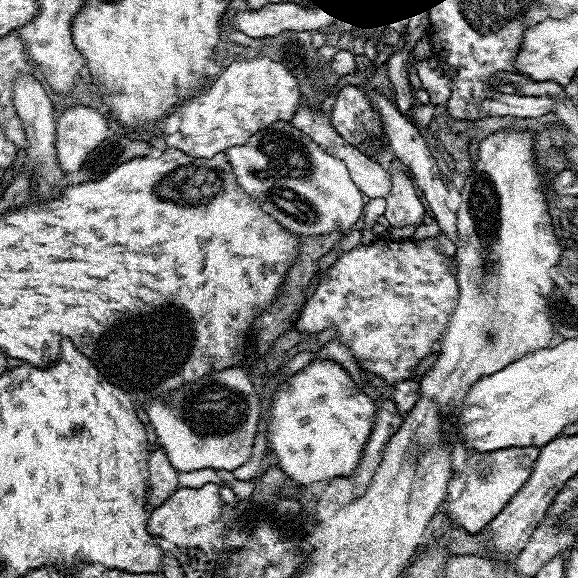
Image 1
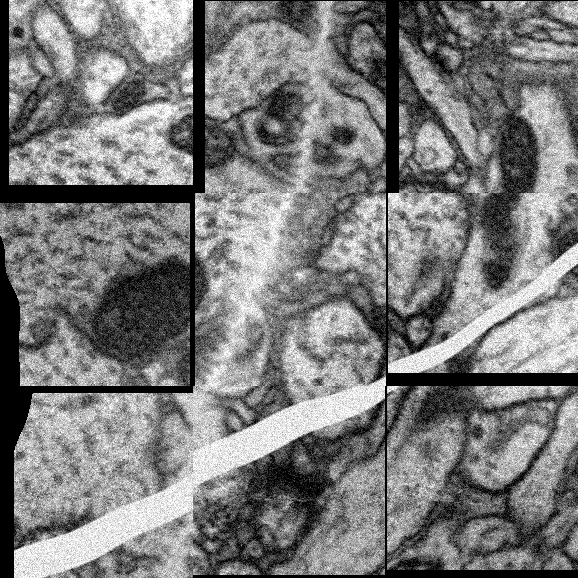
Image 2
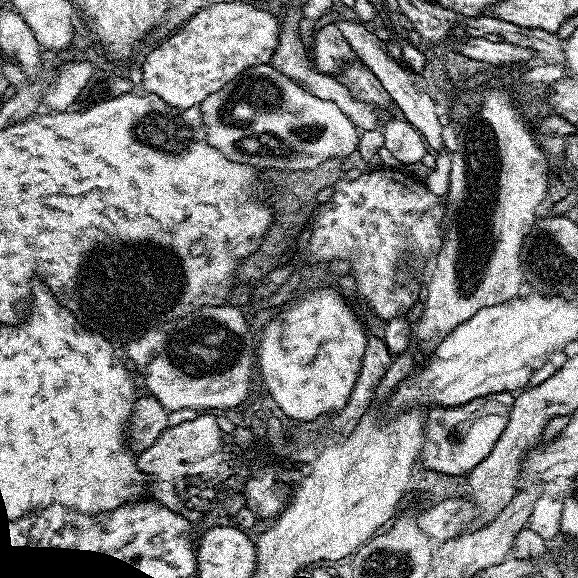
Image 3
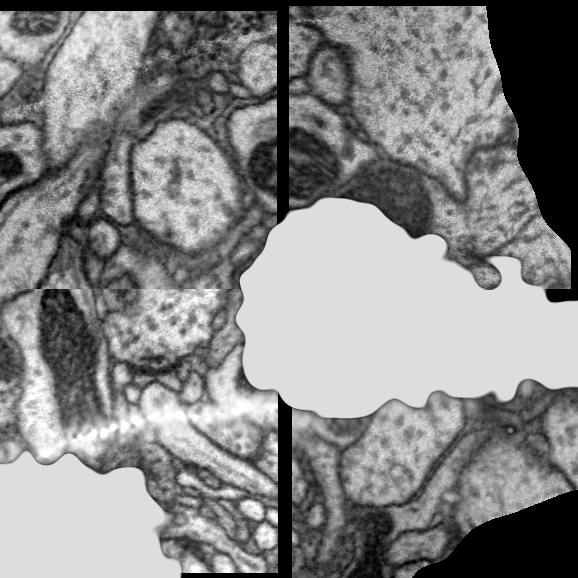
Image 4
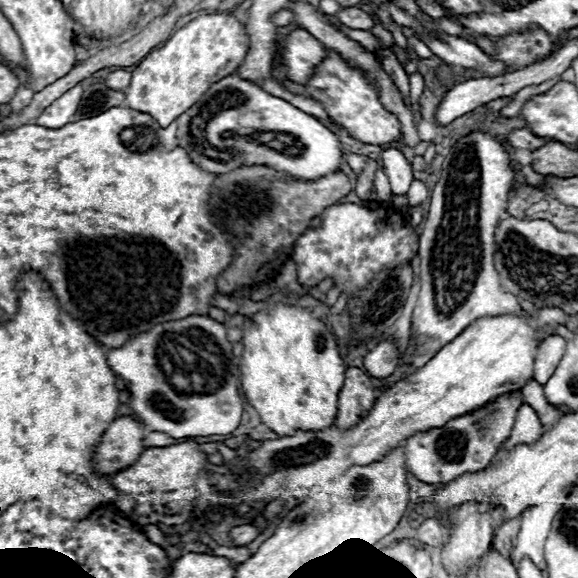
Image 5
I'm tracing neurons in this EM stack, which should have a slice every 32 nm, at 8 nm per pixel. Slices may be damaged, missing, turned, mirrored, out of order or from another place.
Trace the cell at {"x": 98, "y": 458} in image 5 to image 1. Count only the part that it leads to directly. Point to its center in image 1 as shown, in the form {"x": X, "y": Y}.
{"x": 163, "y": 479}

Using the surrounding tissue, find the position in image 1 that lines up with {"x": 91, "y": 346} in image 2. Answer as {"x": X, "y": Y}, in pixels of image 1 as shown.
{"x": 96, "y": 368}

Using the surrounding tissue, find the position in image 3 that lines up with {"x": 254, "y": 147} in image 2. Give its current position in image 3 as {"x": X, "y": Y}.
{"x": 220, "y": 132}

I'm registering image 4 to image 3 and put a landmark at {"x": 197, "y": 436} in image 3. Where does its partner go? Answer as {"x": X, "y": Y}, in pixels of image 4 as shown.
{"x": 262, "y": 72}

